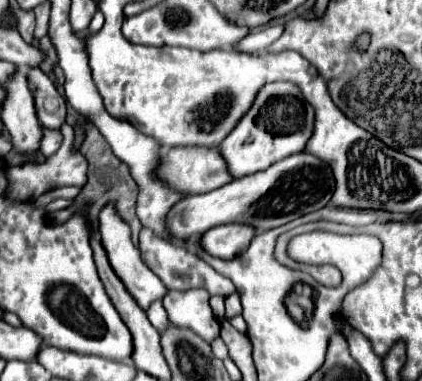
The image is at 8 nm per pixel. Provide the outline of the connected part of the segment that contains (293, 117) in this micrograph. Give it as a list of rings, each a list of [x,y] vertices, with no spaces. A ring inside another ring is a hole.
[[[287,81],[267,83],[257,93],[257,99],[253,107],[247,111],[247,115],[219,145],[219,151],[227,163],[227,173],[231,177],[243,177],[263,171],[275,161],[303,151],[311,133],[313,133],[313,109],[303,99],[299,87]]]

